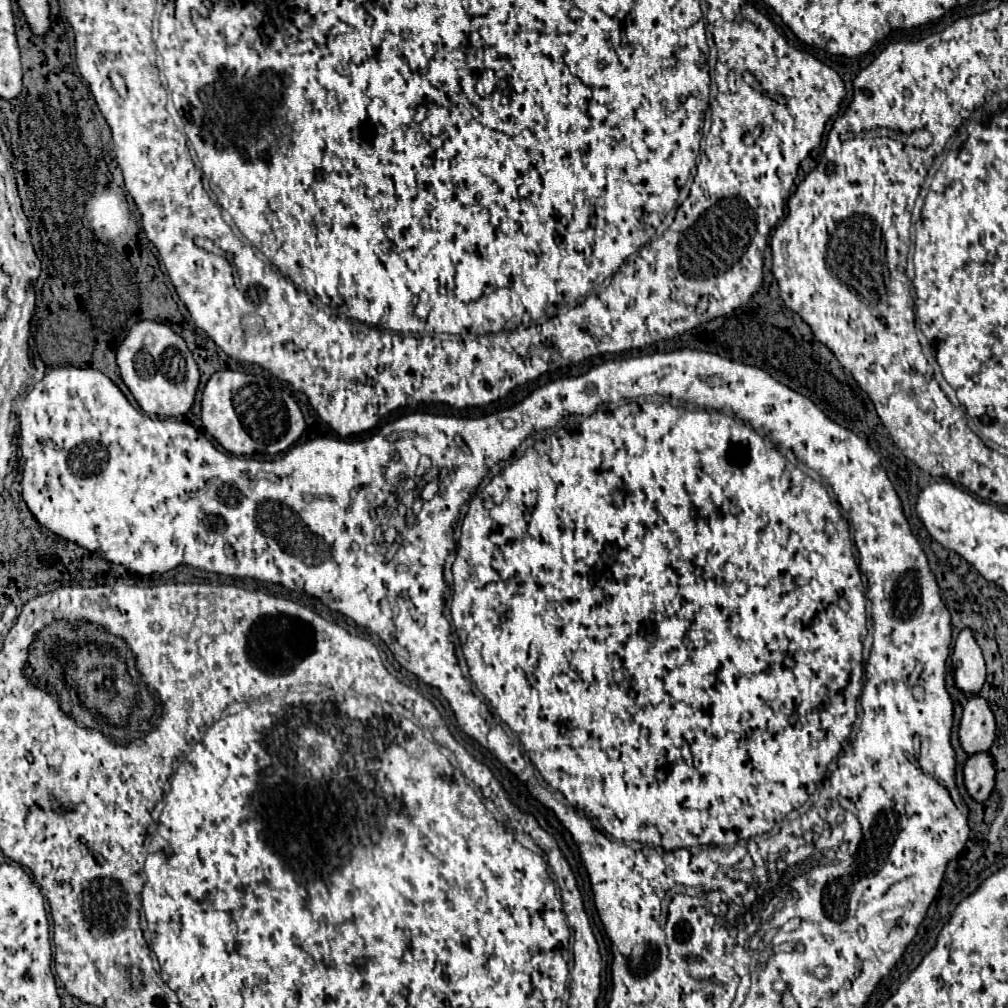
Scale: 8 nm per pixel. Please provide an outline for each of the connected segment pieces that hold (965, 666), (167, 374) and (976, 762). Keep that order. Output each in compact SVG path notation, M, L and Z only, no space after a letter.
M961 630L961 634L955 640L953 646L953 678L955 686L965 694L965 696L975 696L985 684L985 660L981 654L979 644L975 642L971 630Z
M151 320L137 322L117 350L117 364L125 386L149 416L175 418L191 410L199 386L199 370L185 340L169 326Z
M975 754L963 766L963 782L975 802L985 802L995 788L995 766L989 754Z

